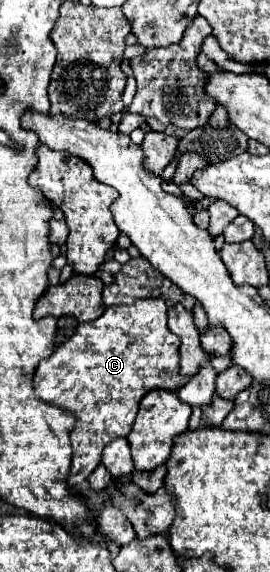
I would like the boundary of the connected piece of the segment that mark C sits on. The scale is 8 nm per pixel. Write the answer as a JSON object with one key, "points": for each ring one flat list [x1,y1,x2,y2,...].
{"points":[[140,299,136,305,118,305,106,307,106,311,88,323,80,323,76,333,60,345,50,357,42,359,34,373,34,391,38,399,60,407,76,417,76,427,70,431,74,455,68,475,70,487,80,487,86,483,90,473,100,465,102,451,108,443,118,437,128,437,132,431,138,403,150,389,168,389,176,391,186,383,186,377,178,373,178,347,180,339,166,325,166,303,164,299]]}

